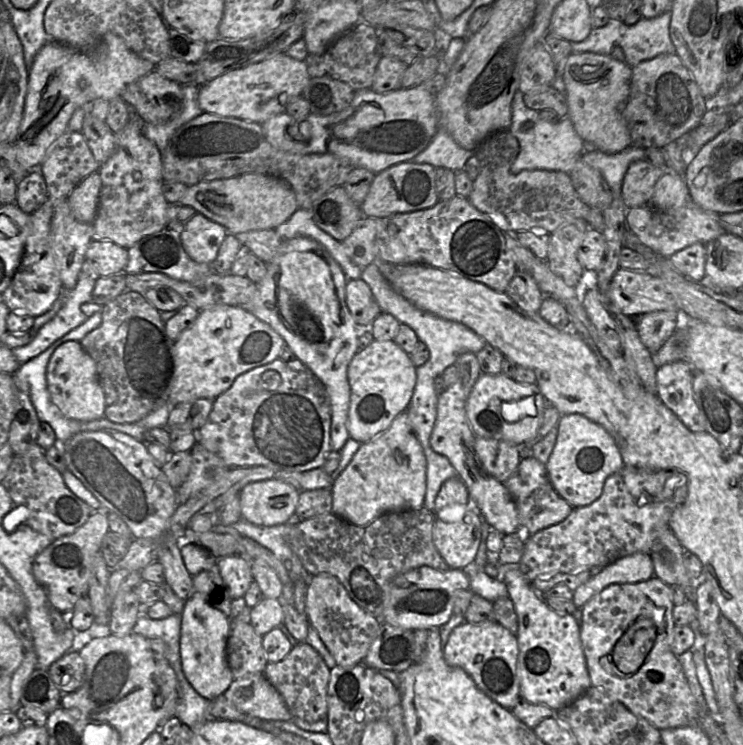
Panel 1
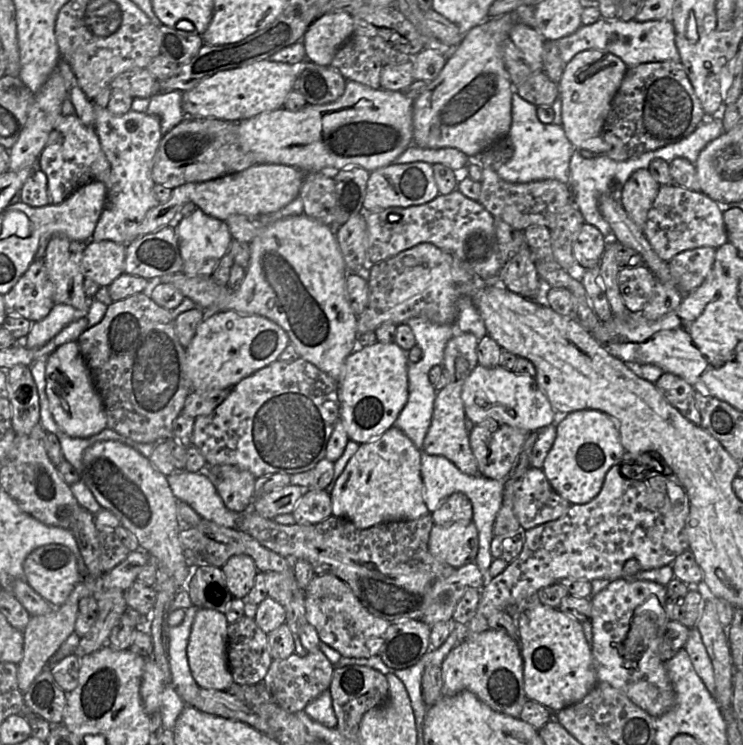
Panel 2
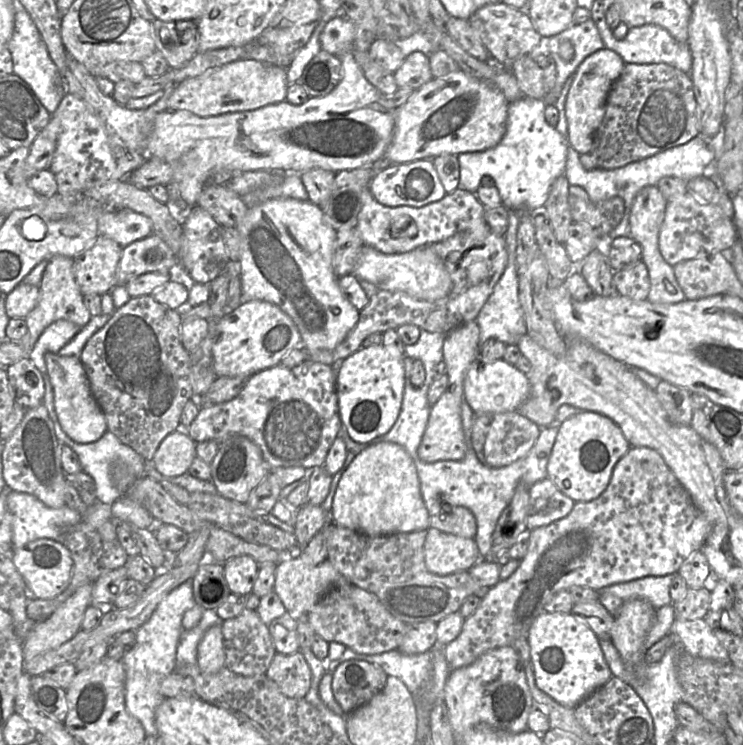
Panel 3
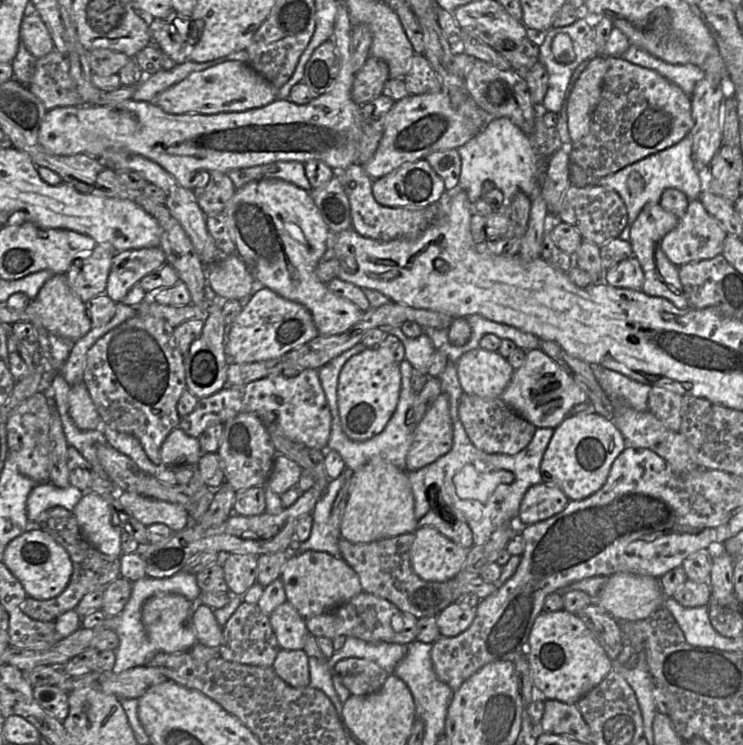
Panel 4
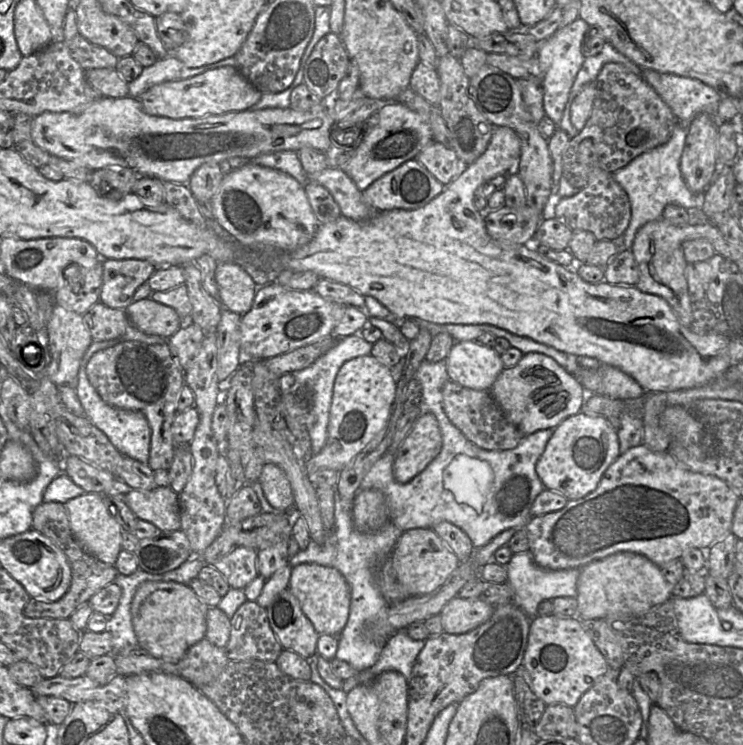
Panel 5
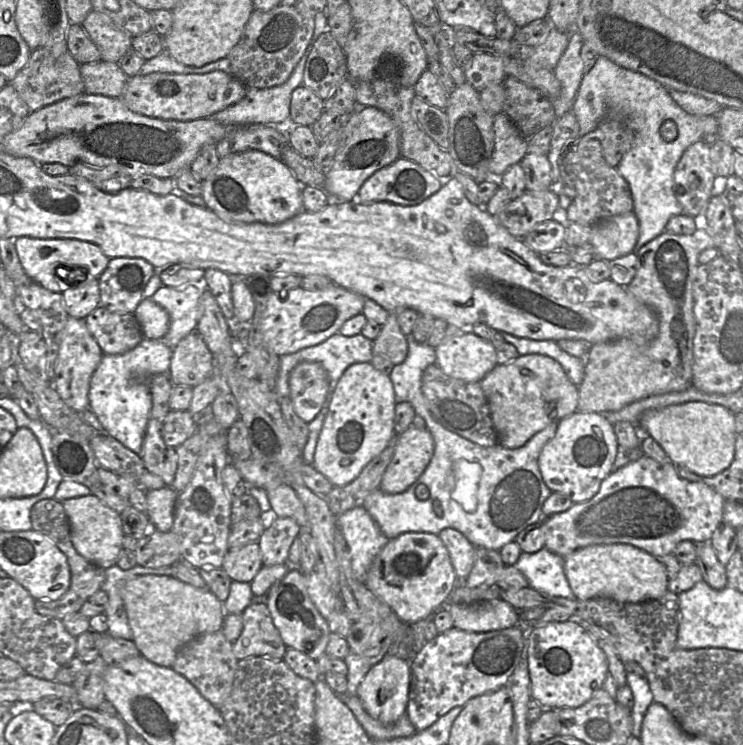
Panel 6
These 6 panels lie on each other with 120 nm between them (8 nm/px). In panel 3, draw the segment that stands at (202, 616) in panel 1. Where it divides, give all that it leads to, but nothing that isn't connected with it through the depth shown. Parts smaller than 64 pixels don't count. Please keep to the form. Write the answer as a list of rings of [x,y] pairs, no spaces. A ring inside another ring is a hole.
[[[222,626],[206,630],[197,647],[197,665],[204,673],[213,674],[225,666]]]

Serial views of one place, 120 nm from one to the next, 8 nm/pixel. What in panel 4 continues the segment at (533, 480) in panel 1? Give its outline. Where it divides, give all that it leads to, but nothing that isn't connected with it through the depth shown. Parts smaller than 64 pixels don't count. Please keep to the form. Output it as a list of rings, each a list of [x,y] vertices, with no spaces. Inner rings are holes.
[[[541,482],[527,490],[521,502],[518,519],[525,526],[546,520],[562,512],[569,501],[558,487]]]

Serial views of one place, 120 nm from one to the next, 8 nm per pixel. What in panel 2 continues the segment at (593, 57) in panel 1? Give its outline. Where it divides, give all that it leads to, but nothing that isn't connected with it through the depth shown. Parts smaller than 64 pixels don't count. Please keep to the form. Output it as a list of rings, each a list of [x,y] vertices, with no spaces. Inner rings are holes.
[[[596,49],[579,52],[565,65],[558,83],[561,99],[561,125],[566,137],[577,150],[589,150],[596,155],[604,155],[607,152],[602,130],[612,99],[627,70],[628,67],[618,56]]]

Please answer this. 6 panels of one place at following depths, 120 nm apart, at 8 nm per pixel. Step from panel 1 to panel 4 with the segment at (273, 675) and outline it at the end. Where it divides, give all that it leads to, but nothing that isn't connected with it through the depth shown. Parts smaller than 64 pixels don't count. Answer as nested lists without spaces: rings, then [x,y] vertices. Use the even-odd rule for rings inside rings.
[[[280,649],[273,669],[277,675],[288,685],[294,688],[307,687],[310,682],[309,663],[306,652],[303,649]]]

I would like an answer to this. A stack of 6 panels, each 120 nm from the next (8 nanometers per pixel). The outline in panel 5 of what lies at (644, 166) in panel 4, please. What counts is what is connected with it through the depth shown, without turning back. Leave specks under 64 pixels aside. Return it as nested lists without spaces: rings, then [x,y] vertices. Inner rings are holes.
[[[678,124],[668,142],[637,156],[625,167],[613,173],[614,180],[625,190],[631,204],[629,227],[618,239],[623,249],[631,250],[637,231],[647,222],[662,218],[667,205],[676,204],[686,210],[701,210],[702,194],[694,194],[689,190],[680,170],[687,135],[687,127]]]

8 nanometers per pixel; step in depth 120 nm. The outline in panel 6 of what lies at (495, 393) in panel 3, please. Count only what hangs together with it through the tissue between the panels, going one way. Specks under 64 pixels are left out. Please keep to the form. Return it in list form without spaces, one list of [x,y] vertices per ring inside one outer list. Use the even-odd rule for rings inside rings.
[[[472,328],[434,349],[438,367],[446,375],[467,382],[480,382],[498,364],[492,342],[475,335]]]

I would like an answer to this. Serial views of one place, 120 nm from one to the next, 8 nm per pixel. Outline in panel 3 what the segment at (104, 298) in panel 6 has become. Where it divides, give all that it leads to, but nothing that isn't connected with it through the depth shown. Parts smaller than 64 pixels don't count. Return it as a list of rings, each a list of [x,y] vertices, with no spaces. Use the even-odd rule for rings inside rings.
[[[152,233],[123,247],[115,286],[125,285],[131,279],[148,272],[169,273],[177,263],[177,255],[160,237]]]

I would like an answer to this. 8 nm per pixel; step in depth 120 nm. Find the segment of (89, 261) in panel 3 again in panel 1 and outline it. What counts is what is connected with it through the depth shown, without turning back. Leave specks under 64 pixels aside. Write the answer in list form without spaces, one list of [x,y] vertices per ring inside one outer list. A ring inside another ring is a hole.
[[[93,240],[86,258],[96,264],[101,277],[123,273],[128,263],[128,249],[107,240]]]

